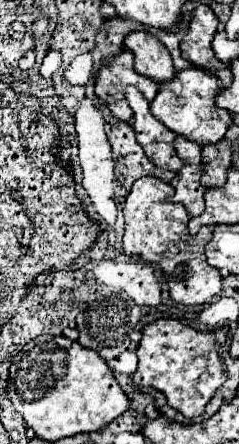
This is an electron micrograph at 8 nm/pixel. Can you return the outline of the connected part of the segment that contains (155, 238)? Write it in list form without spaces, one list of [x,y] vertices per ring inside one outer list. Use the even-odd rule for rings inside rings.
[[[157,177],[137,179],[131,193],[125,199],[125,253],[135,253],[145,261],[159,263],[169,285],[169,295],[173,301],[183,305],[203,305],[209,303],[221,291],[219,269],[209,267],[205,261],[205,245],[211,239],[211,231],[205,227],[205,241],[197,241],[187,233],[189,213],[179,203],[167,201],[173,195],[173,187]]]

